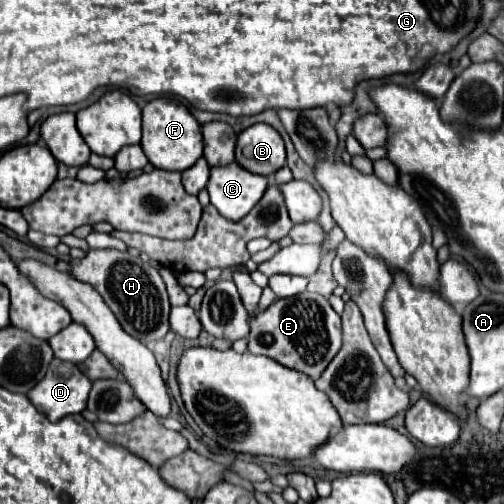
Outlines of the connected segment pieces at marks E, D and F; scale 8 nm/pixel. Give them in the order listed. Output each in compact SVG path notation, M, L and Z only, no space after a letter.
M301 292L299 296L293 298L275 300L265 312L253 318L247 340L251 354L269 356L279 364L299 370L317 380L343 346L341 318L331 308L325 296L313 292Z
M53 358L49 374L27 394L33 406L45 414L51 422L57 422L69 414L79 414L87 406L91 380L73 366Z
M155 98L155 100L147 102L143 108L141 146L143 146L143 152L147 154L149 162L155 168L183 172L183 170L191 168L199 160L199 156L203 156L201 126L183 104L175 104L165 98Z

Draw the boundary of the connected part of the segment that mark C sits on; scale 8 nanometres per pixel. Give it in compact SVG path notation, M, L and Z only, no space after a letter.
M231 162L229 166L211 168L207 192L211 204L227 220L241 220L261 200L267 190L267 178L249 174L249 170Z

